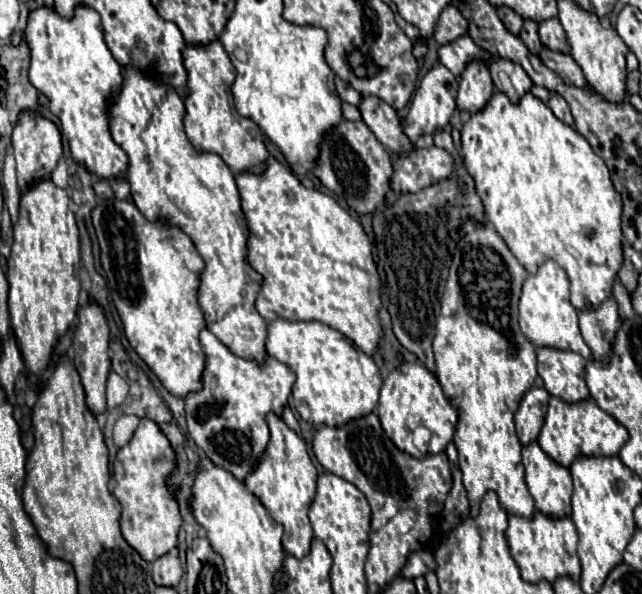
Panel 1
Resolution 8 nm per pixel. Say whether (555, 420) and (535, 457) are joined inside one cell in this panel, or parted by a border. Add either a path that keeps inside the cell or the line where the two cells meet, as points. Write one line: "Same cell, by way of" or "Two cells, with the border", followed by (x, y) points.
Two cells, with the border (537, 440), (538, 445), (556, 463), (569, 468)

